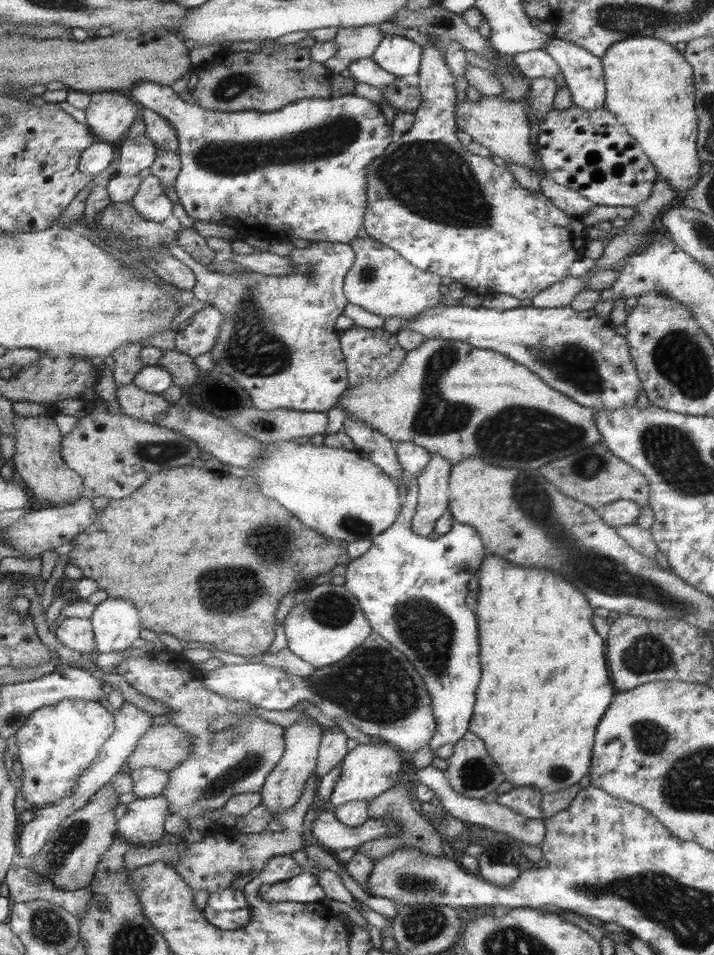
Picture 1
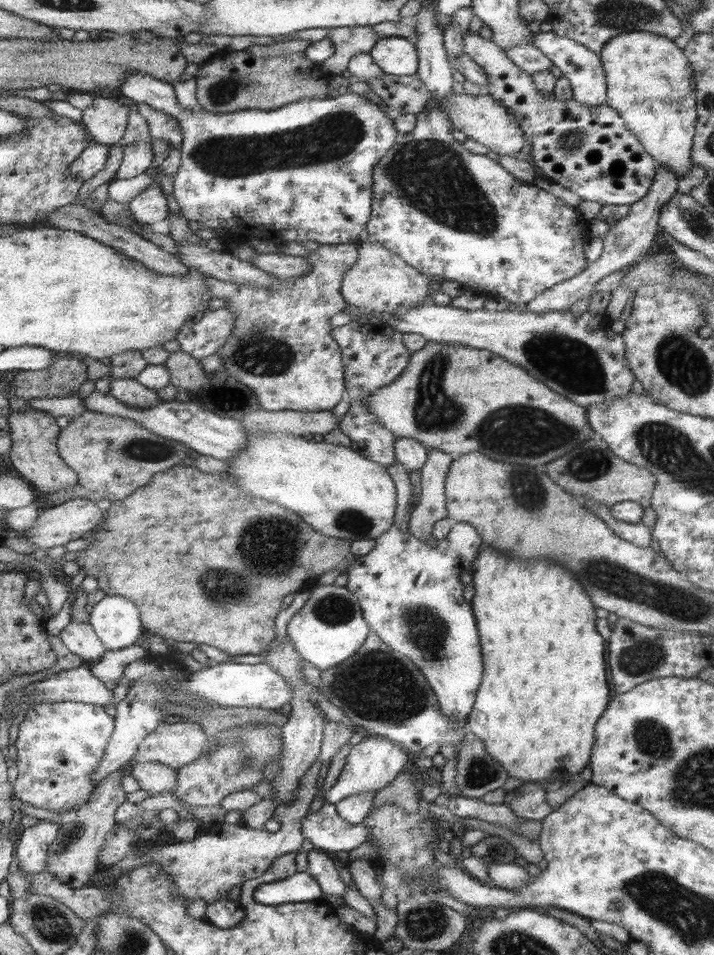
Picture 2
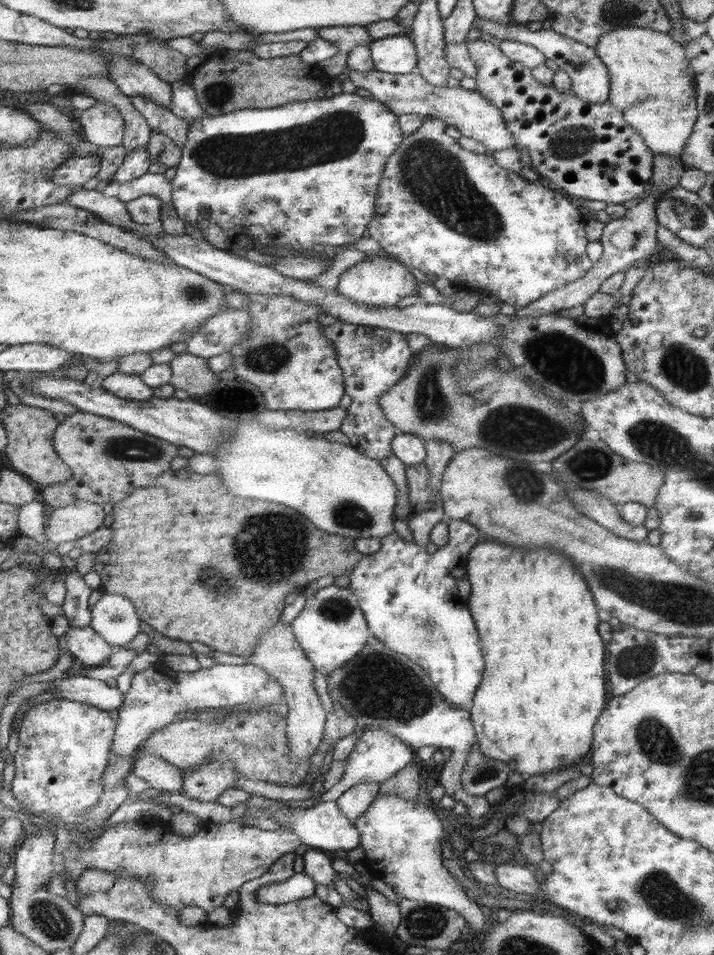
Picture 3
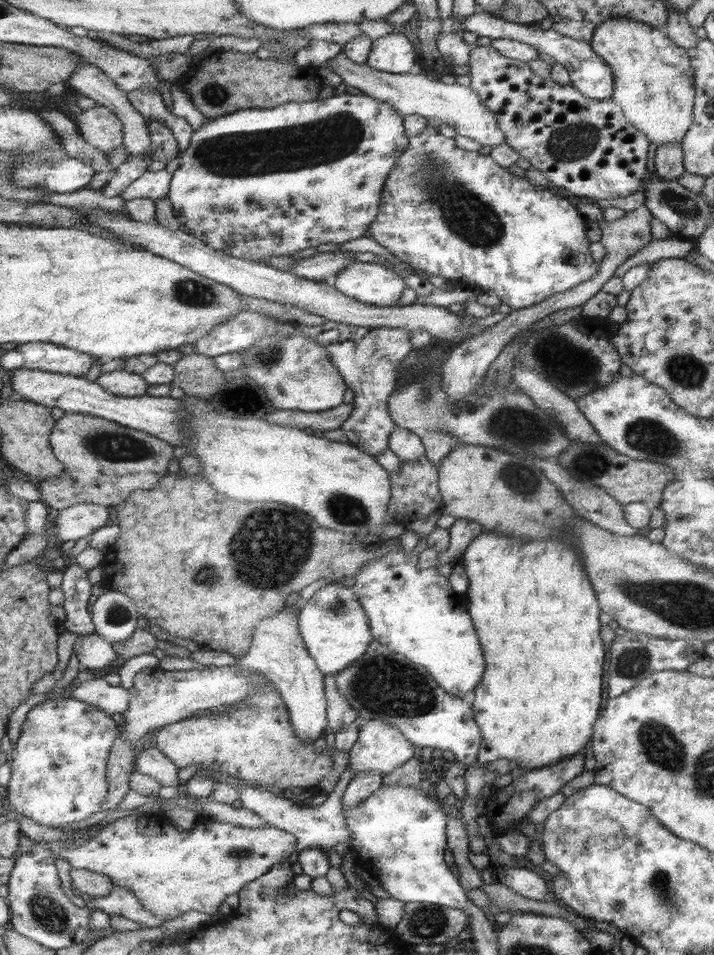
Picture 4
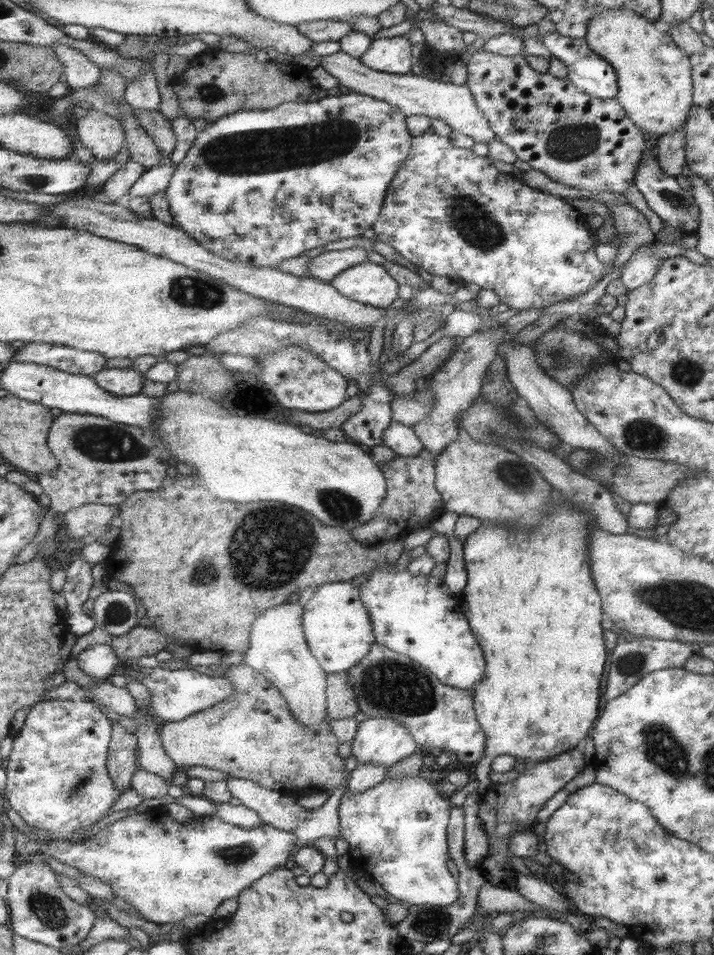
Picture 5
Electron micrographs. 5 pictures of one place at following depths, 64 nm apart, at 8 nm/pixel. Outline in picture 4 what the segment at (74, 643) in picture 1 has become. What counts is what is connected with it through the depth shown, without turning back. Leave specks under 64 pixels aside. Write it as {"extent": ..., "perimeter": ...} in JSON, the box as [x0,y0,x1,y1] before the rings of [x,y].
{"extent":[75,632,117,674],"perimeter":[[[97,632],[89,636],[77,636],[75,654],[81,662],[81,668],[97,674],[109,674],[117,662],[115,646],[107,638],[97,636]]]}

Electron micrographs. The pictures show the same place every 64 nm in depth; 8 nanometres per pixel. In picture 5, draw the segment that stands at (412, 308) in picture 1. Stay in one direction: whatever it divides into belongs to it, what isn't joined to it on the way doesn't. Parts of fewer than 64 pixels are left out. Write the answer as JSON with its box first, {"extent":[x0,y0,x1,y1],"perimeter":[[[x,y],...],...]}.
{"extent":[331,260,399,310],"perimeter":[[[371,260],[345,270],[331,282],[331,286],[365,306],[387,310],[399,304],[399,284],[385,266]]]}

